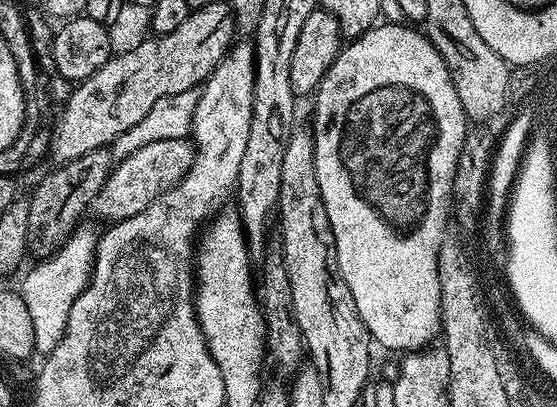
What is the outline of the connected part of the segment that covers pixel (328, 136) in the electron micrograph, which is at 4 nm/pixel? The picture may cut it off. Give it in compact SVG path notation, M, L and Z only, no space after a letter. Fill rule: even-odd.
M381 23L376 27L369 29L366 33L359 37L354 37L342 48L337 54L336 59L331 63L331 67L326 71L325 77L321 80L321 85L315 94L317 102L313 105L313 125L311 124L311 132L313 135L313 146L315 147L315 175L319 179L319 187L321 188L321 198L323 199L323 207L327 207L327 219L331 223L331 231L335 235L335 247L337 248L337 262L339 263L339 271L343 275L343 279L347 283L347 287L351 291L351 299L355 299L355 307L359 307L359 319L363 319L363 323L367 327L370 338L374 342L377 341L385 349L401 349L400 351L416 351L426 348L441 332L441 292L439 291L439 251L441 246L446 244L445 228L448 227L449 221L451 225L451 210L455 205L453 196L453 184L455 183L455 175L457 174L457 164L459 163L459 155L463 151L463 143L467 136L467 118L463 107L460 105L459 97L456 95L455 85L452 82L451 75L448 74L447 63L440 57L439 51L429 41L426 34L420 28L414 27L409 23Z

